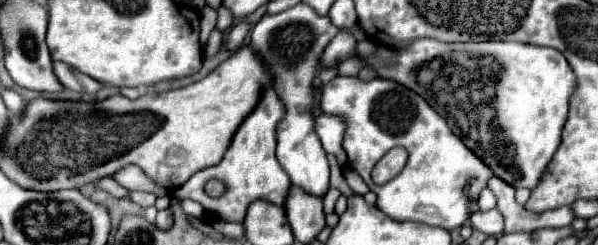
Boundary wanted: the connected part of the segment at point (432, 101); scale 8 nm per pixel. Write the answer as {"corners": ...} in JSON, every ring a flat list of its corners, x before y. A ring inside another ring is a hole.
{"corners":[[415,39,403,49,377,45,377,51,365,59,365,67,371,67,381,79,393,79,419,93,497,177,527,189,539,183,561,143,569,95,575,89,575,75,563,53,517,41,441,43],[471,59,475,59,473,67,469,67]]}

